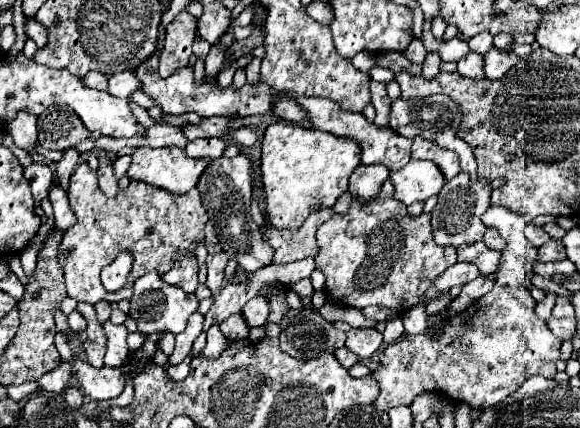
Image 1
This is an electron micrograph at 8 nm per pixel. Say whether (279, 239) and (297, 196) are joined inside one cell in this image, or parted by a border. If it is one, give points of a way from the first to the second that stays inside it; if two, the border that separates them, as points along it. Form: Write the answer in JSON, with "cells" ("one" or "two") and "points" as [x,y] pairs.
{"cells":"two","points":[[267,220],[271,223],[271,226],[273,226],[273,228],[297,229],[302,226],[302,223],[312,213],[332,207]]}

